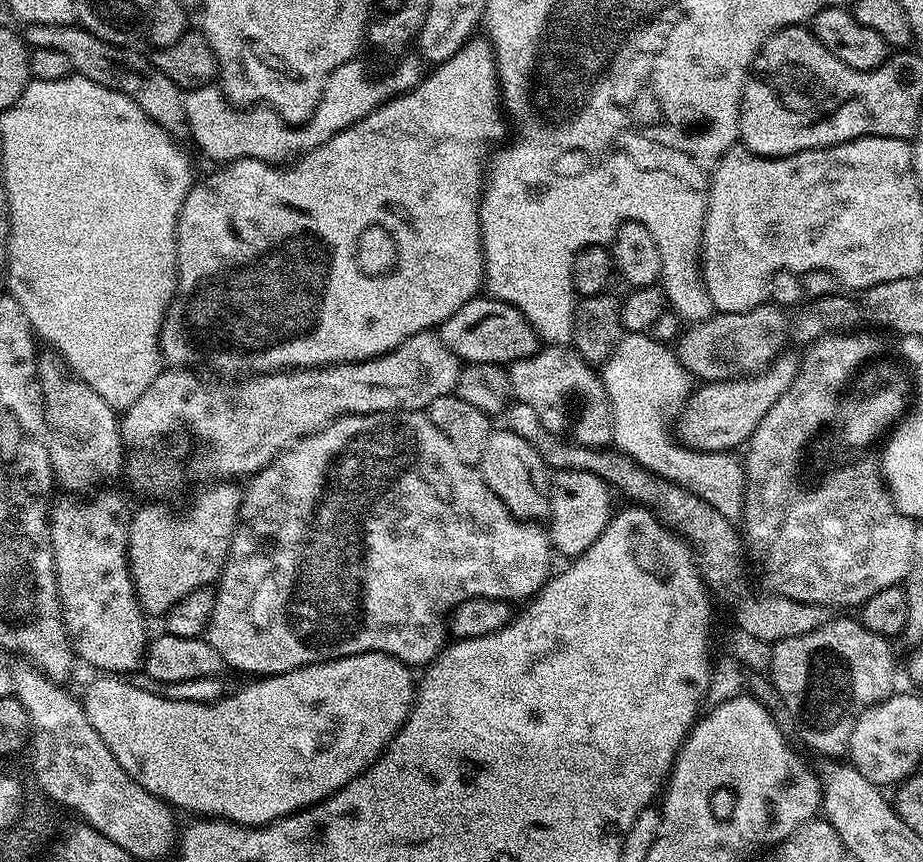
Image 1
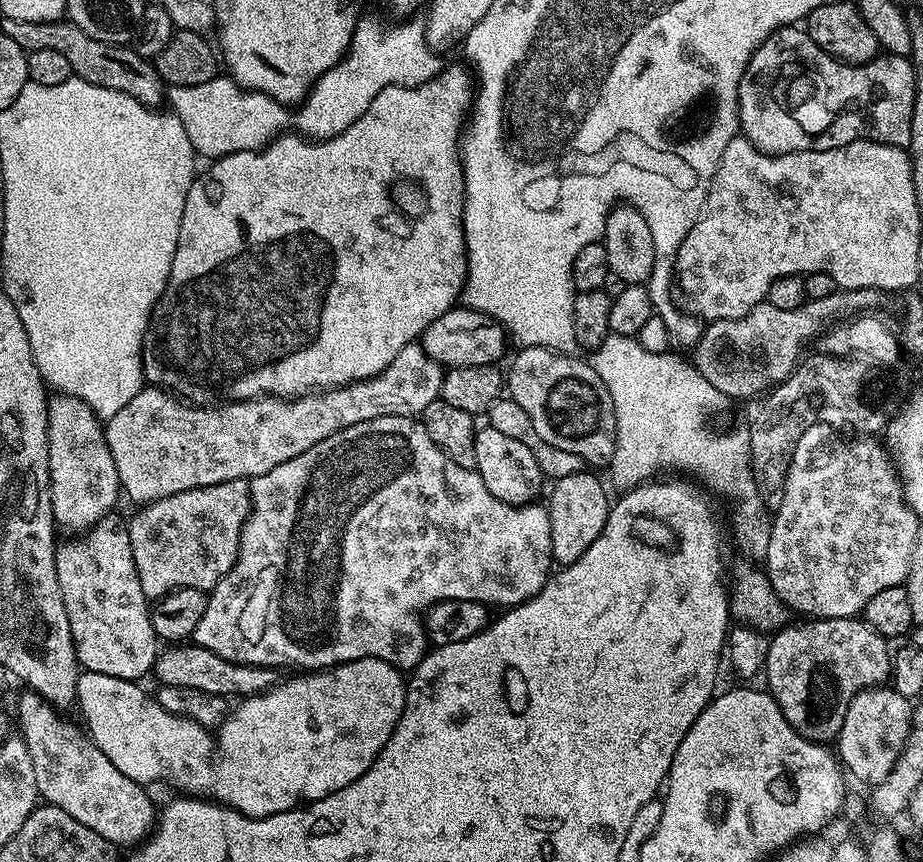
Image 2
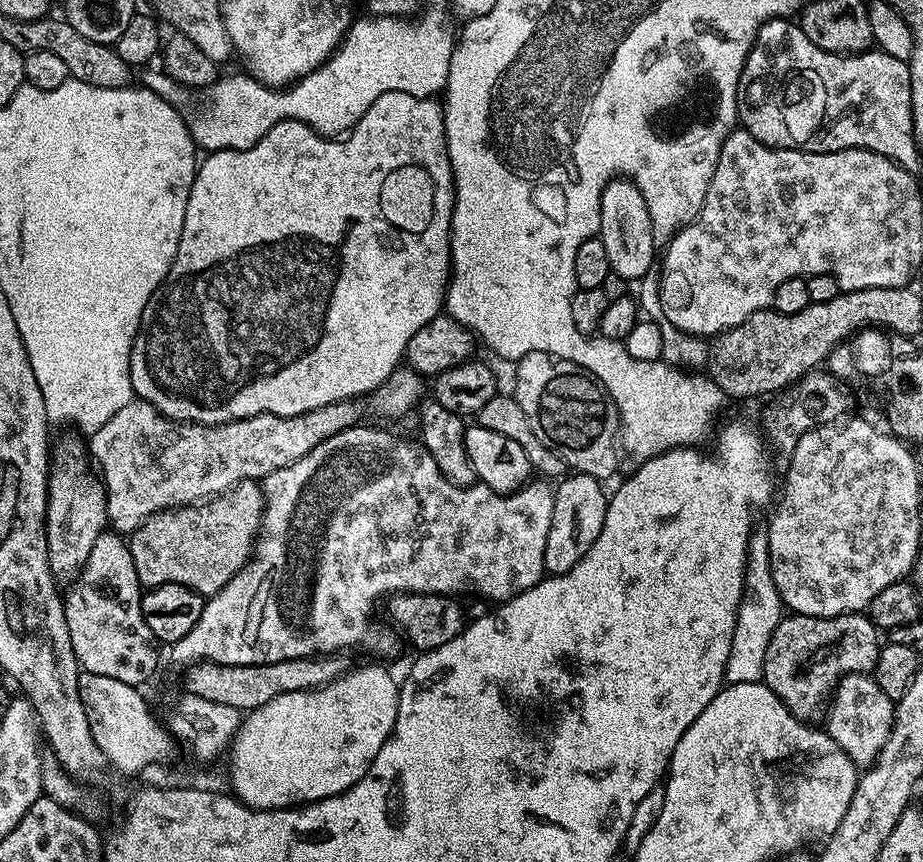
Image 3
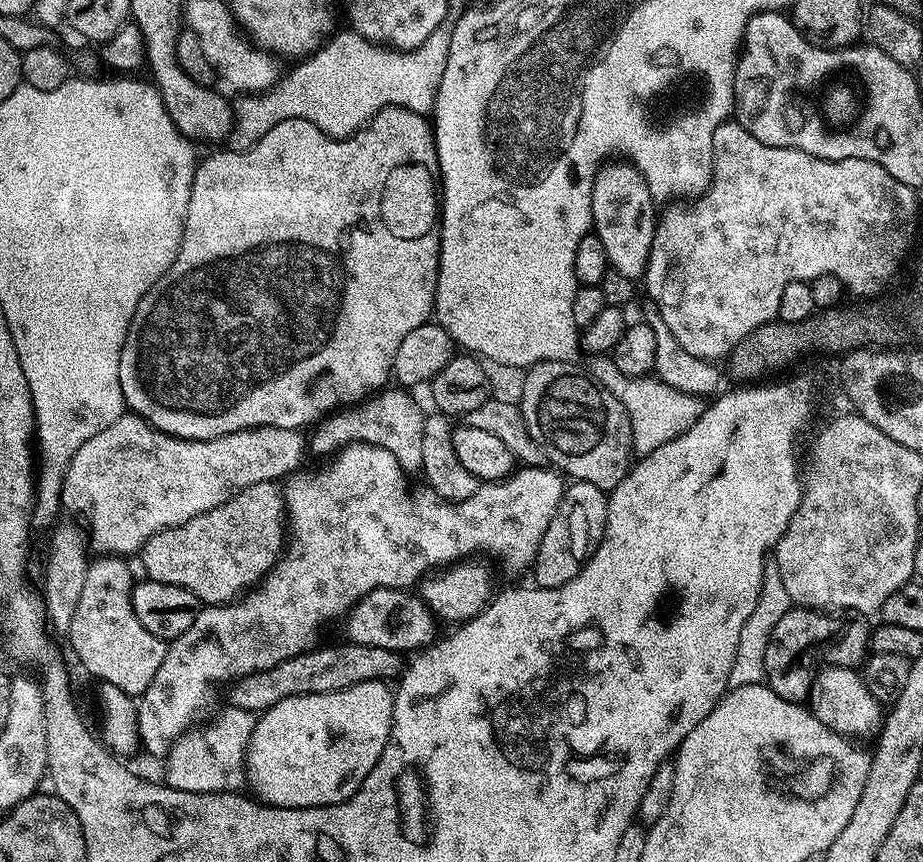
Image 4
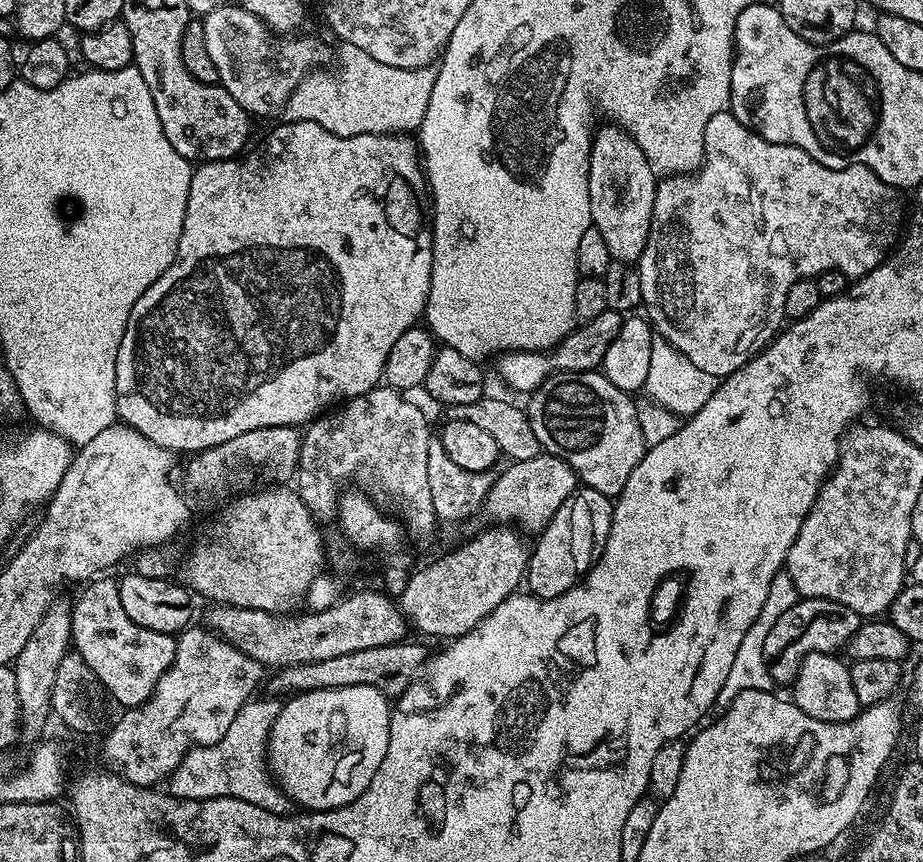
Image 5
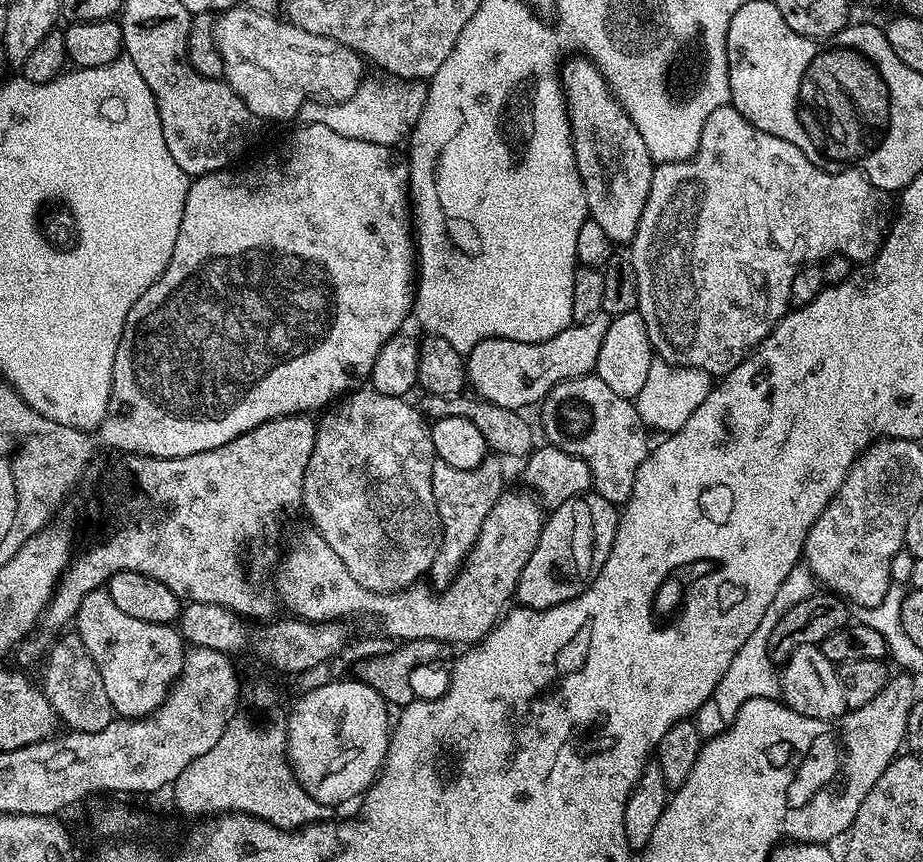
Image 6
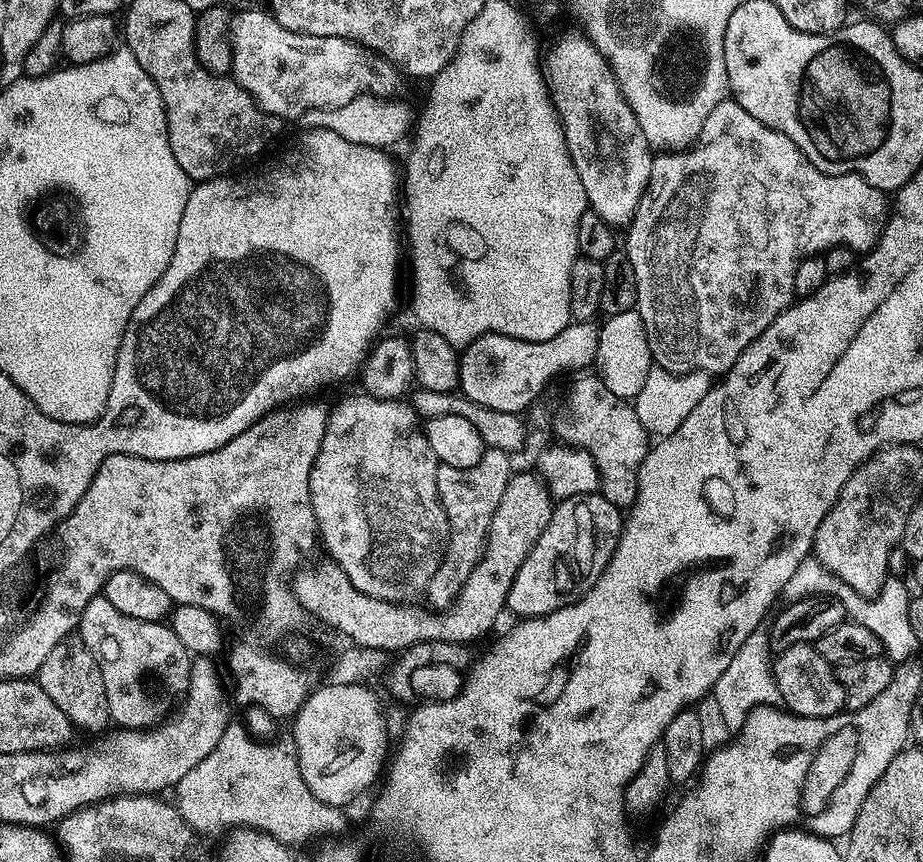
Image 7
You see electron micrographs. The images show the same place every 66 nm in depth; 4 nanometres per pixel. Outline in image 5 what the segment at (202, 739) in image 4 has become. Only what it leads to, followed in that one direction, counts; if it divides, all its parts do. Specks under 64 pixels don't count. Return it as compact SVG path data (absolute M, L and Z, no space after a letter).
M253 698L248 701L247 704L242 706L242 710L238 710L238 714L234 714L234 722L230 722L230 726L226 729L226 734L222 734L222 738L218 738L218 742L214 742L210 746L202 746L201 748L191 748L185 756L182 758L182 762L178 762L178 766L172 772L171 776L166 781L166 792L169 796L176 796L180 800L205 800L206 798L236 798L242 802L250 802L254 806L262 806L262 810L270 810L274 814L279 816L285 815L289 811L290 801L281 790L280 785L276 783L268 766L268 735L270 730L274 726L276 721L276 715L280 713L282 707L281 701L276 698L268 698L272 700L259 700L259 698Z

